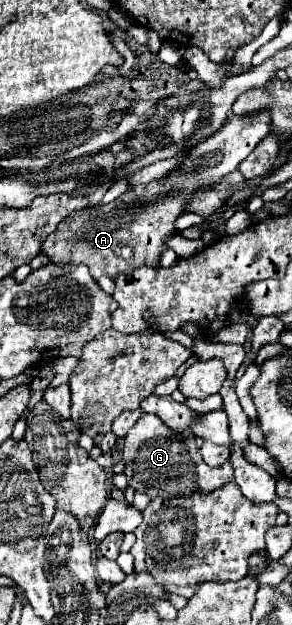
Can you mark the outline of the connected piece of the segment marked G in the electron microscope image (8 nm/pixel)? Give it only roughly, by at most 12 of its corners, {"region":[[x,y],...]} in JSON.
{"region":[[142,414],[124,442],[128,484],[188,496],[232,478],[210,468],[190,430]]}

